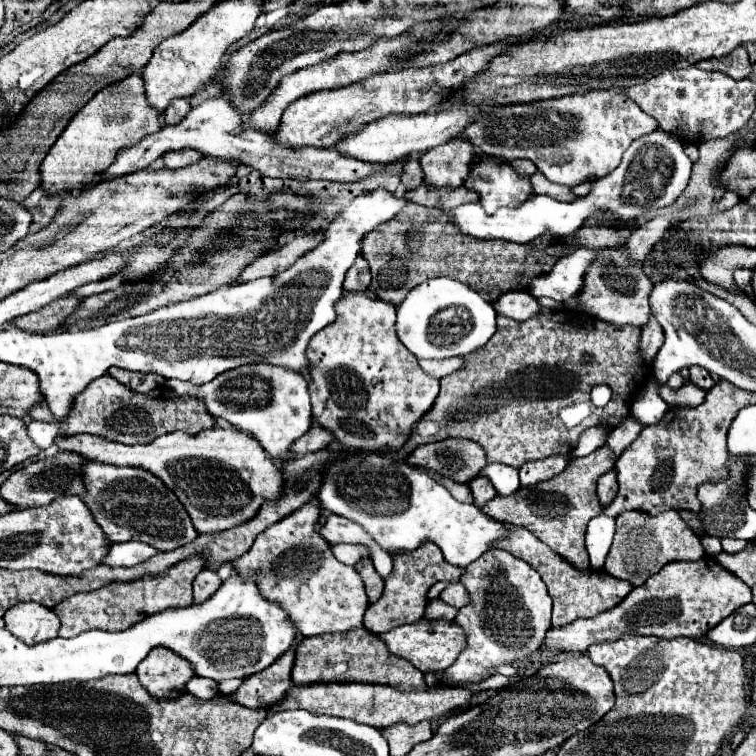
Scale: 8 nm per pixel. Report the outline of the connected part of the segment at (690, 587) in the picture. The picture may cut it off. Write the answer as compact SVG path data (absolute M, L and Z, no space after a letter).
M702 557L698 561L676 561L664 565L656 575L652 575L642 587L634 587L628 597L612 607L590 619L572 621L562 629L550 627L540 647L542 657L554 657L564 651L578 651L586 653L590 645L602 641L618 641L622 635L656 635L664 639L676 637L702 637L708 629L718 625L738 607L752 601L750 587L720 567L714 559Z

